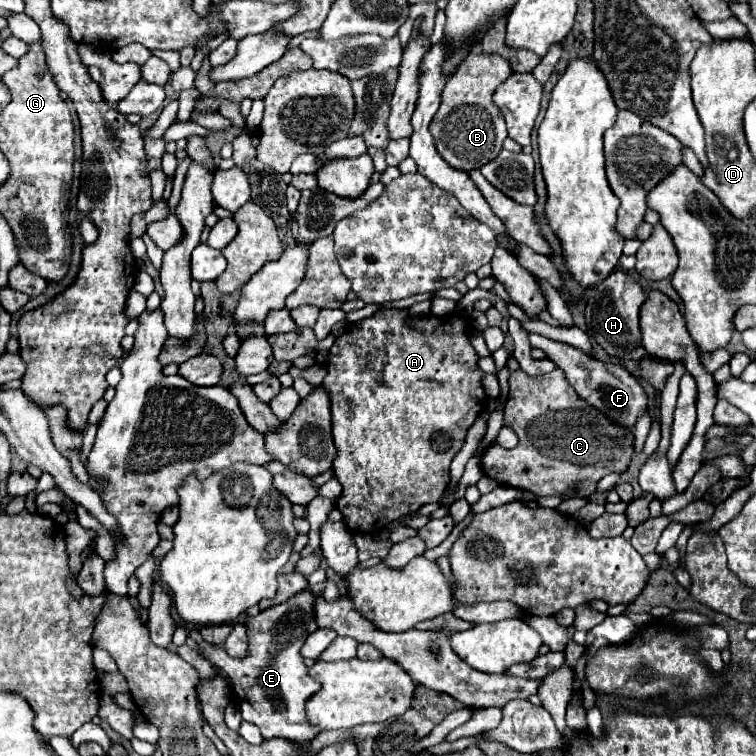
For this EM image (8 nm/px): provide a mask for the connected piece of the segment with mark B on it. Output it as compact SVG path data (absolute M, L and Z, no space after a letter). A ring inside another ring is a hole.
M472 53L472 57L468 57L468 61L464 61L464 65L460 65L460 69L456 69L456 73L446 81L440 109L430 123L430 133L434 137L436 151L454 169L480 169L500 153L502 141L508 133L500 109L492 101L492 93L510 75L512 69L502 57Z

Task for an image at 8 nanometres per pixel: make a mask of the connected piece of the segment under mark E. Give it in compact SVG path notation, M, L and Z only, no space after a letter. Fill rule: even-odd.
M304 589L290 597L286 603L272 605L260 611L256 617L246 619L248 631L248 655L244 661L232 661L222 645L200 643L202 653L210 659L212 665L224 669L234 683L234 705L242 713L242 719L256 723L264 739L284 737L300 745L308 743L318 735L318 729L308 729L304 701L320 689L320 683L308 677L300 647L306 637L318 629L314 615L316 595L310 589Z

